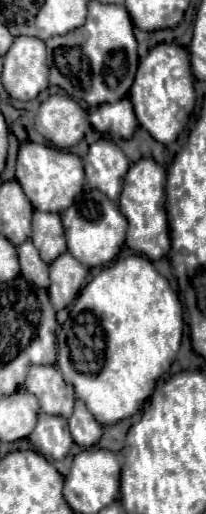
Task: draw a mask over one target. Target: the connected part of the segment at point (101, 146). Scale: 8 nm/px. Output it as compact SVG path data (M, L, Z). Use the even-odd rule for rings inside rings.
M98 139L90 145L88 155L84 157L86 181L112 201L118 201L128 165L130 163L118 145L110 139Z

